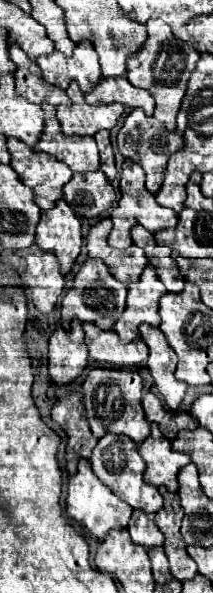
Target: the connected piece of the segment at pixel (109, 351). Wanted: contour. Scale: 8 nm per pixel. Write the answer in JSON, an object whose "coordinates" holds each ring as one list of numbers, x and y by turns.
{"coordinates":[[90,322,84,324,86,332,86,346,90,352,90,358,96,362,102,362,112,368,120,366,132,366,146,362,148,348,146,342,138,338,138,342,122,342,120,336,114,330,102,330]]}

